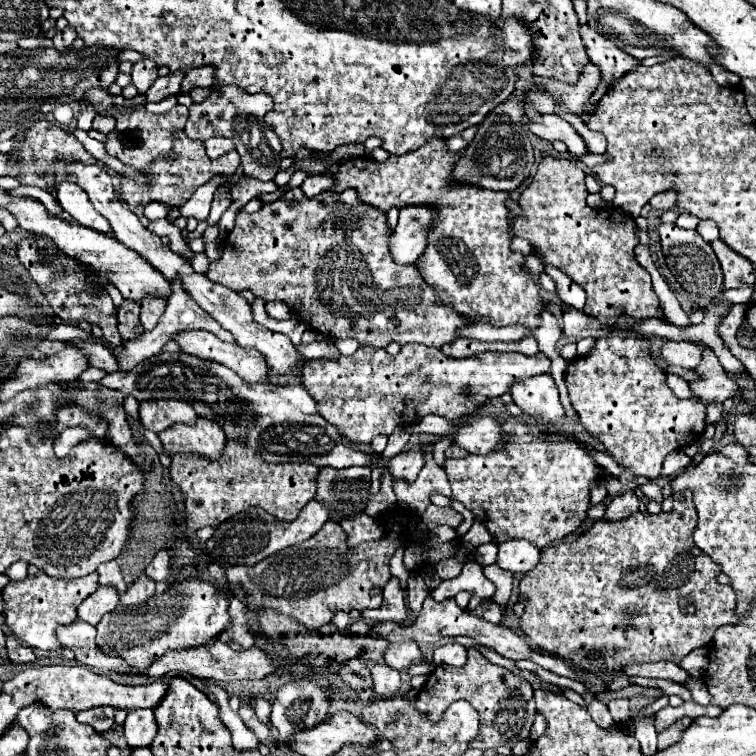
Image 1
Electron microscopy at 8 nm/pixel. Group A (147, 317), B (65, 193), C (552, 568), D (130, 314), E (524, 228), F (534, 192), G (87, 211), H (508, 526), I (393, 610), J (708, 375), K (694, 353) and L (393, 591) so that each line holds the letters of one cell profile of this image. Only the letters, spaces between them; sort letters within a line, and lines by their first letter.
A
B G
C
D
E F
H
I L
J
K

